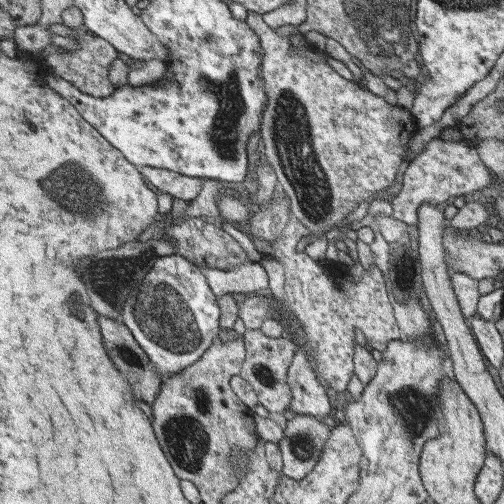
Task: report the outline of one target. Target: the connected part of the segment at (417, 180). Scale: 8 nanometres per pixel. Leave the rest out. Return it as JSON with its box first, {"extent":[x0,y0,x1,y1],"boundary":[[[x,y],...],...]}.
{"extent":[388,137,501,225],"boundary":[[[433,137],[421,153],[412,155],[411,161],[402,171],[401,179],[401,190],[388,202],[392,208],[390,216],[406,225],[418,222],[418,207],[423,204],[437,205],[447,202],[449,197],[476,196],[485,187],[491,189],[501,182],[490,174],[474,147],[462,140],[443,141],[437,137]]]}

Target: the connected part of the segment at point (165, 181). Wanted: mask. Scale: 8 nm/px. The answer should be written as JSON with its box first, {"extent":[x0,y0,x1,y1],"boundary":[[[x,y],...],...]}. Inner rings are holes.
{"extent":[141,167,204,201],"boundary":[[[141,167],[141,174],[158,192],[183,201],[191,201],[197,197],[204,181],[163,168]]]}

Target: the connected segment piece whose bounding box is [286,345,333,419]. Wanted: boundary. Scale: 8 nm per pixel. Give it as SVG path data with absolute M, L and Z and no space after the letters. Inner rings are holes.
M301 345L287 367L286 380L292 389L292 402L288 406L287 416L311 415L321 419L332 414L325 388L317 381L307 350Z

